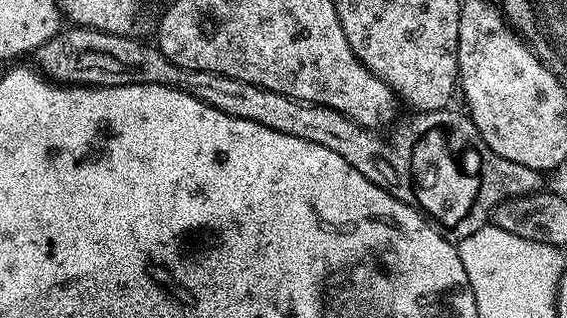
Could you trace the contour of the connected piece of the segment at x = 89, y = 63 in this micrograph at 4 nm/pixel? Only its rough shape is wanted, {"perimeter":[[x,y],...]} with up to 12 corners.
{"perimeter":[[60,28],[34,64],[60,85],[164,85],[329,147],[445,240],[544,174],[466,112],[382,141],[344,113],[177,67],[131,35]]}

